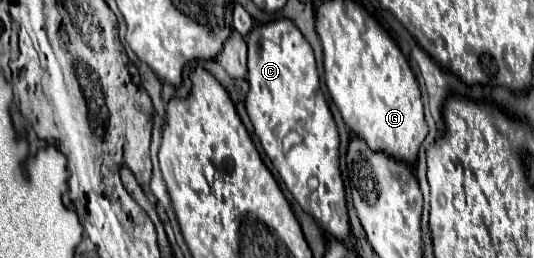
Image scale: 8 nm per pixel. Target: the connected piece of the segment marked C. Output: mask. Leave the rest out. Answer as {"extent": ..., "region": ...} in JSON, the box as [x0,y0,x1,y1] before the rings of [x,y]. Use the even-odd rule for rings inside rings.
{"extent":[245,18,349,240],"region":[[[287,18],[255,26],[247,36],[247,46],[247,80],[251,88],[245,106],[265,154],[301,208],[311,214],[325,232],[345,240],[349,236],[349,218],[345,208],[345,187],[339,174],[339,134],[319,86],[313,48]],[[291,130],[301,134],[301,142],[285,150],[283,138]],[[312,177],[318,180],[316,190],[309,188],[308,181]]]}

